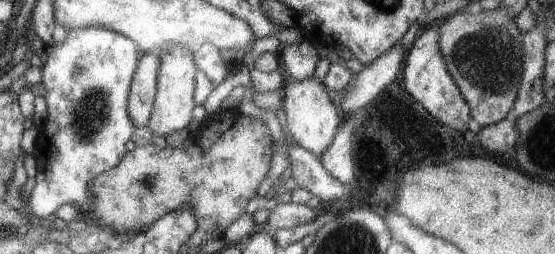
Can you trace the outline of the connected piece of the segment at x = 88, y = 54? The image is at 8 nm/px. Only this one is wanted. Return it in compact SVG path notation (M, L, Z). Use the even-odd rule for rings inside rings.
M83 26L66 30L62 43L50 44L43 49L46 61L41 65L39 83L44 87L45 113L38 129L35 158L34 185L27 195L23 214L49 217L62 204L78 204L85 210L89 197L87 183L99 173L114 167L126 152L126 141L134 130L127 114L127 93L130 80L139 60L140 51L130 38L114 30Z

